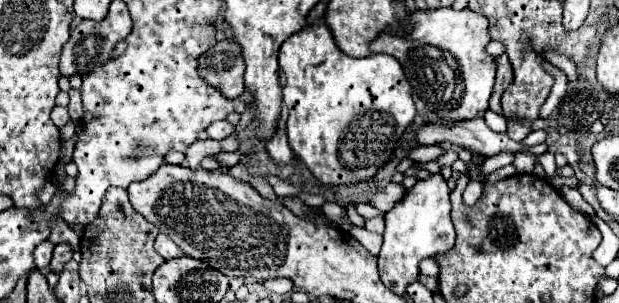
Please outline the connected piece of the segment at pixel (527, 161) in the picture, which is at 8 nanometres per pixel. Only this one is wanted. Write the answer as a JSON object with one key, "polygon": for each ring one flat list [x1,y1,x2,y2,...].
{"polygon":[[530,151,518,152,512,165,518,170,519,174,531,174,535,166,535,155]]}

